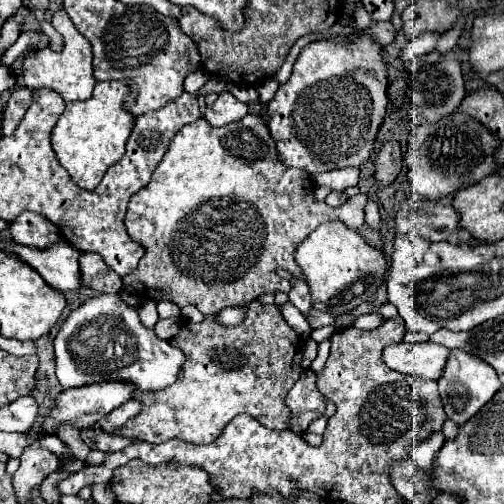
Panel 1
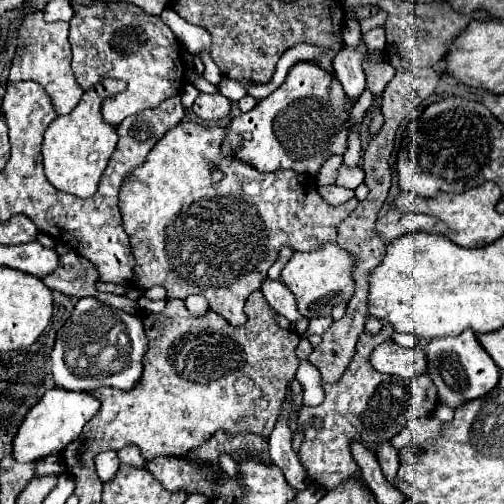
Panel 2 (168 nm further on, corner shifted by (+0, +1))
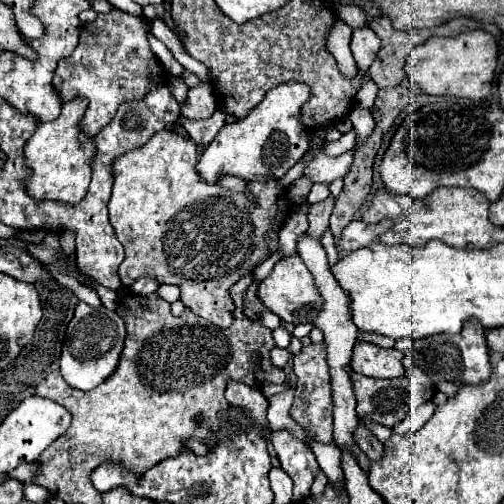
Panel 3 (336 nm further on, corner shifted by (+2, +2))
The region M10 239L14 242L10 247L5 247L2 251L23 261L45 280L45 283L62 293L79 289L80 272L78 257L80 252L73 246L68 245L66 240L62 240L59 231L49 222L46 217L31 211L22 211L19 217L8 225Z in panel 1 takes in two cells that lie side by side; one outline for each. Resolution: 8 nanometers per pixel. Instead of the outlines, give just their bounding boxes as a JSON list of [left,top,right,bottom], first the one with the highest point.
[[8,211,62,249],[2,240,80,293]]

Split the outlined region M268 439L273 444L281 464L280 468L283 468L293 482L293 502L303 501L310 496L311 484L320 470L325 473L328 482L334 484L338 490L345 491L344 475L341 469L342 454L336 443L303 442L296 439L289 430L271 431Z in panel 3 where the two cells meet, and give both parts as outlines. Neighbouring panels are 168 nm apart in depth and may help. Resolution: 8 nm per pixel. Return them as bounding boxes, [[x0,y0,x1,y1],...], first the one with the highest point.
[[268,430,319,502],[308,442,345,491]]

